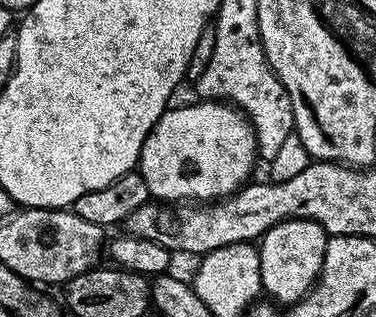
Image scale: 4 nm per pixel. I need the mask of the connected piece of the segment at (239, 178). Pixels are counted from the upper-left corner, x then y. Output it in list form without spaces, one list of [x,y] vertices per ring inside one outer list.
[[[225,101],[193,102],[189,107],[173,106],[165,111],[142,145],[138,173],[143,177],[153,200],[219,201],[231,197],[249,182],[248,174],[252,166],[258,163],[255,129],[239,107]]]

